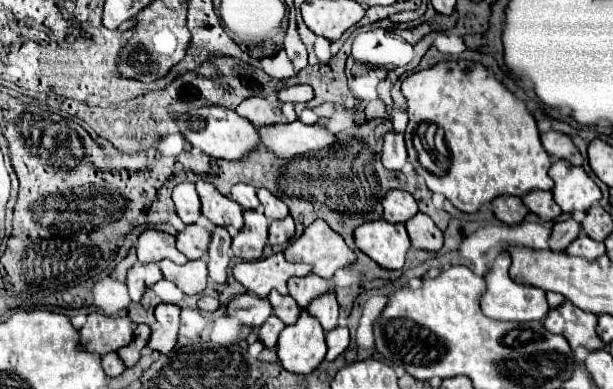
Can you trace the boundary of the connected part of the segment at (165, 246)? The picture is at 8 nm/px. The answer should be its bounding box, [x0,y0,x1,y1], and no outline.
[137,226,187,264]

